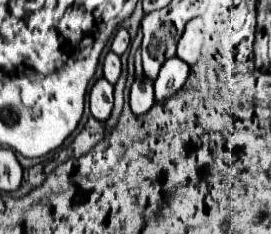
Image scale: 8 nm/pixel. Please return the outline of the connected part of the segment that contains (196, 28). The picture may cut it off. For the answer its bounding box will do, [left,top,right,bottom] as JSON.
[176,18,204,66]

